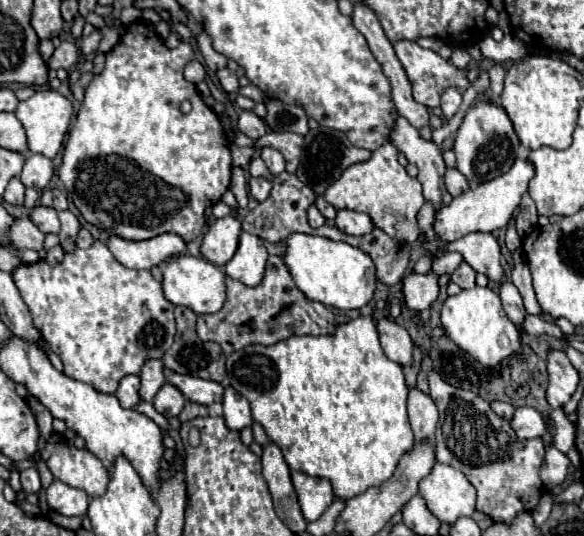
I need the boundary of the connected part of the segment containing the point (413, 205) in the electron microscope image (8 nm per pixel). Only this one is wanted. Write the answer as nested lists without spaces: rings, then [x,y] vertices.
[[[387,143],[373,151],[369,161],[355,163],[325,191],[325,201],[335,209],[361,211],[371,217],[373,225],[397,239],[399,243],[413,243],[421,235],[417,225],[417,211],[423,207],[425,199],[421,193],[421,183],[415,177],[409,177],[405,167],[397,161],[397,149]]]

